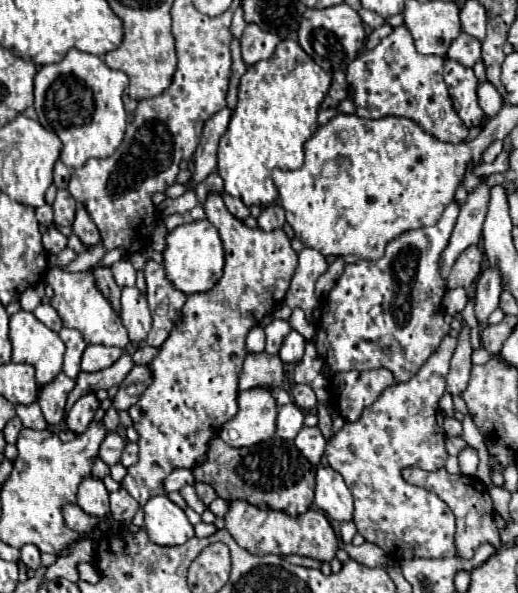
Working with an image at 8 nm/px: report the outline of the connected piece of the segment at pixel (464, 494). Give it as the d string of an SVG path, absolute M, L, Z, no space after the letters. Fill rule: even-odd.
M407 467L403 471L403 479L411 485L419 485L431 493L435 493L439 499L443 499L449 509L453 511L457 519L457 531L455 531L455 547L457 555L463 559L471 559L477 551L479 545L483 543L493 543L499 547L499 529L495 525L495 511L493 511L493 501L485 489L485 485L477 477L467 477L467 475L451 475L447 469L437 469L437 471L423 471L417 467Z

